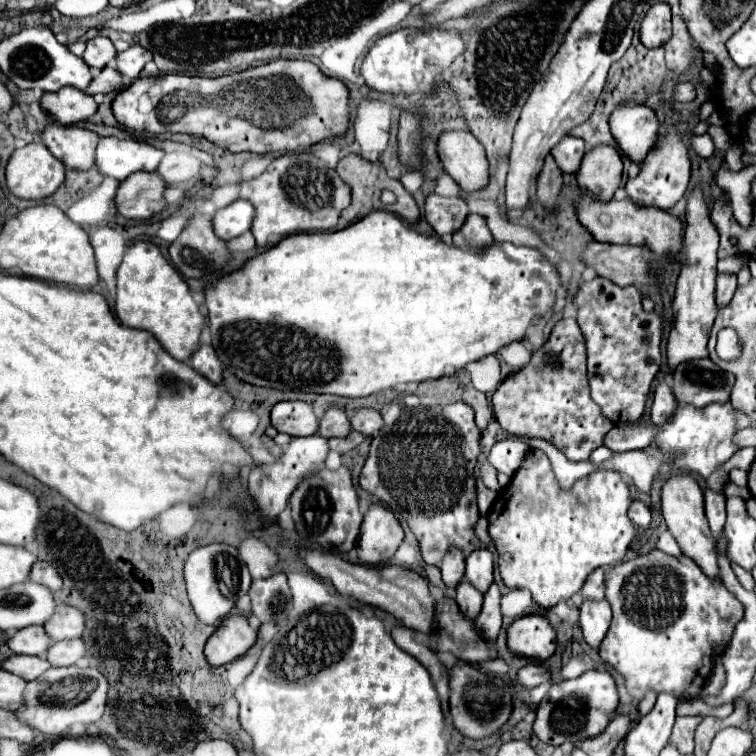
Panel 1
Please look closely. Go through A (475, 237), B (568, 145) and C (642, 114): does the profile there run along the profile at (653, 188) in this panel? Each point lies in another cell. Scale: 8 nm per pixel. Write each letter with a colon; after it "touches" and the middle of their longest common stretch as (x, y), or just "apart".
A: apart
B: apart
C: touches (653, 146)

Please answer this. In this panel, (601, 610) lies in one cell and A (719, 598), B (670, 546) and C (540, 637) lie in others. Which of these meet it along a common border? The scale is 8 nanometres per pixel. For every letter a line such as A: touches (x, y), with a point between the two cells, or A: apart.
A: touches (610, 621)
B: apart
C: apart

